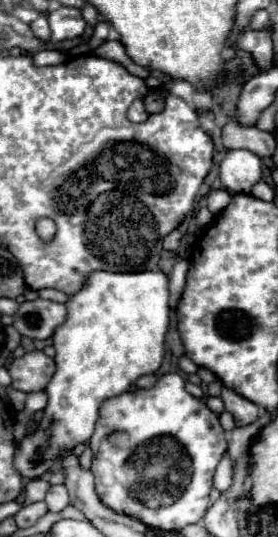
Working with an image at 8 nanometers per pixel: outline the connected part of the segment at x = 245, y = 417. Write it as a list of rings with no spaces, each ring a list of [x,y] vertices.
[[[223,386],[223,390],[221,390],[221,400],[225,402],[227,412],[233,414],[237,426],[247,426],[247,424],[251,424],[251,422],[257,420],[257,414],[259,414],[257,404],[253,404],[253,402],[247,400],[247,398],[243,398],[243,396],[237,394],[235,390]]]

